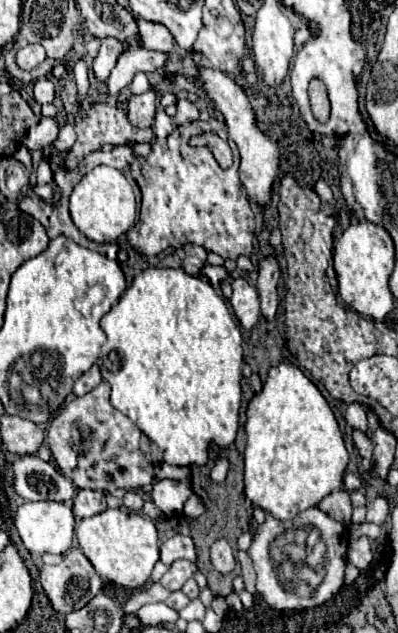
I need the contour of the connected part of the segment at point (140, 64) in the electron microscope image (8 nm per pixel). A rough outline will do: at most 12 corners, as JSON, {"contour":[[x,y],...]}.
{"contour":[[124,51],[106,83],[116,97],[132,77],[164,67],[168,53]]}

